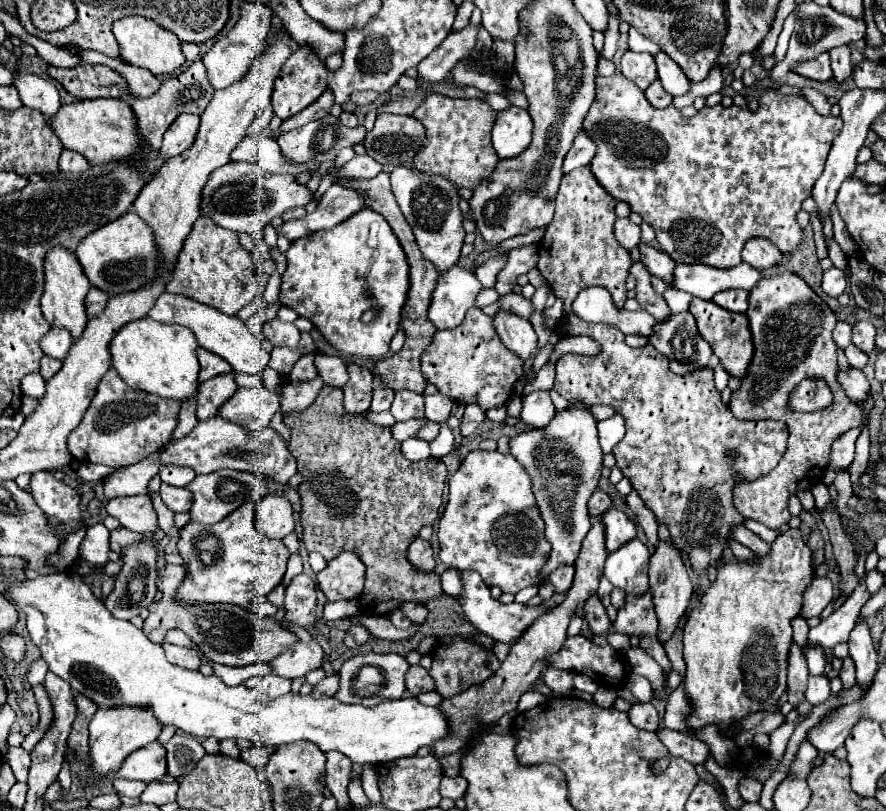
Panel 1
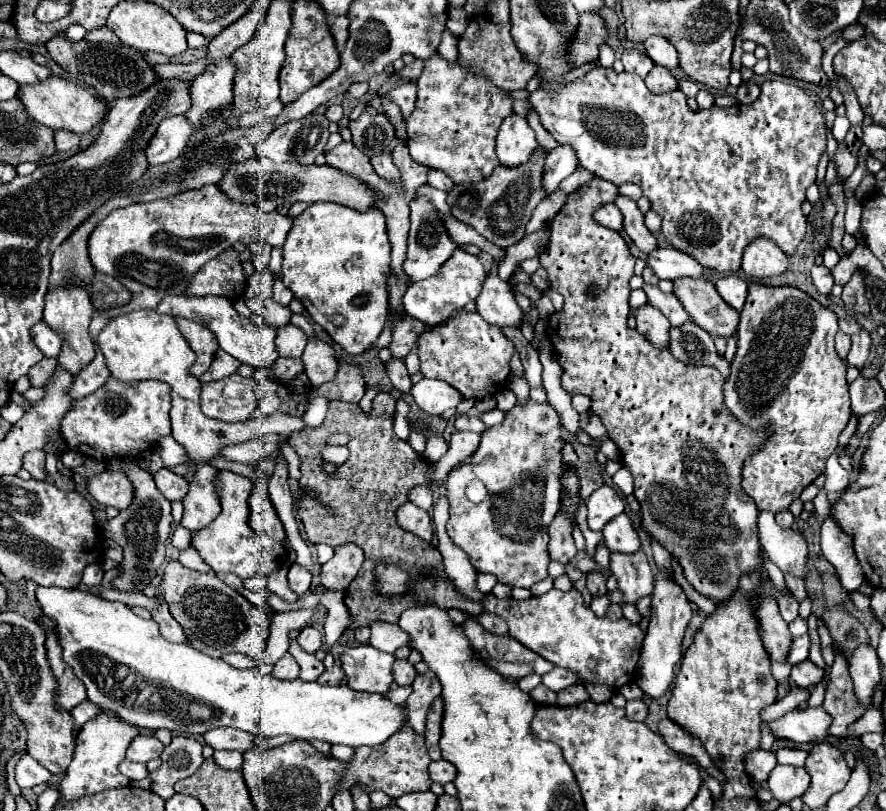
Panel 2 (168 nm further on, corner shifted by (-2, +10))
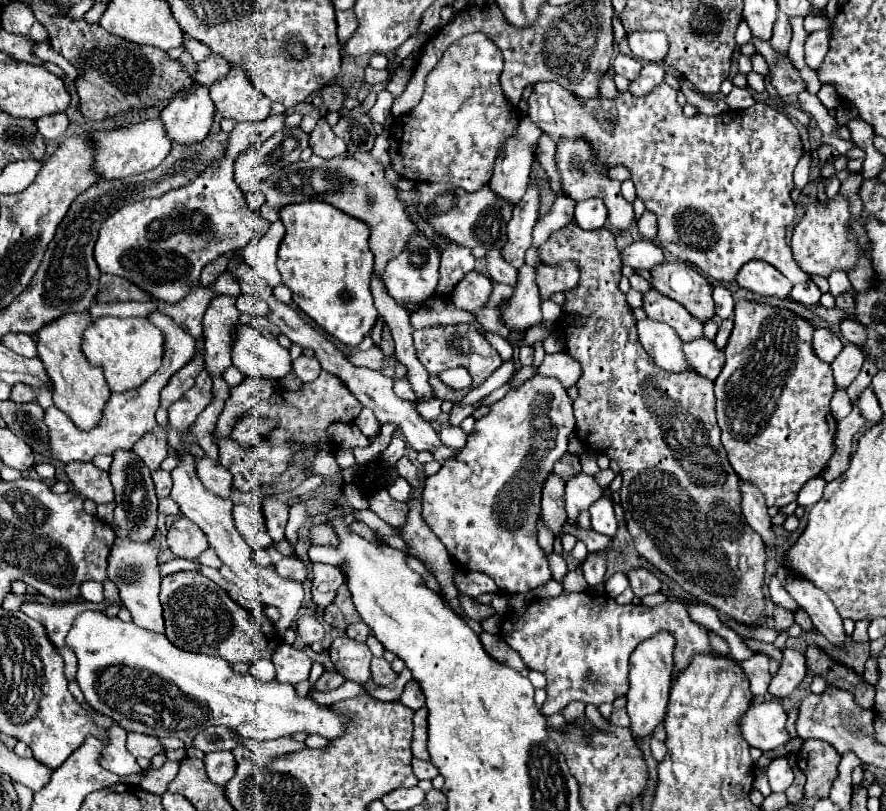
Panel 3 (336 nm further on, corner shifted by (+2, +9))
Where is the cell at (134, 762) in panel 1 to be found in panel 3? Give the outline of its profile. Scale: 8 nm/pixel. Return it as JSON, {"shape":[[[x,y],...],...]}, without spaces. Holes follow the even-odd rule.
{"shape":[[[128,733],[126,749],[128,749],[134,757],[146,757],[146,759],[152,759],[154,755],[158,755],[158,753],[164,751],[162,743],[160,743],[156,737],[142,735],[142,733]]]}

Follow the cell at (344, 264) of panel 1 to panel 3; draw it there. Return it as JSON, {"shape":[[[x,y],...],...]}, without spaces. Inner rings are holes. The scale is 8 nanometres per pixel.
{"shape":[[[306,201],[294,203],[280,209],[280,221],[286,227],[286,235],[278,249],[278,271],[282,283],[292,289],[292,301],[312,317],[322,329],[340,339],[346,345],[360,345],[362,339],[374,327],[378,311],[374,307],[370,295],[370,275],[374,267],[374,255],[368,247],[368,225],[344,215],[344,211],[322,203],[322,201]]]}

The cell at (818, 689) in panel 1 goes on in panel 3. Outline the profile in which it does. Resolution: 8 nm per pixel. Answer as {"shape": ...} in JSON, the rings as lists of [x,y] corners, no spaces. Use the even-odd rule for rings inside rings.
{"shape":[[[784,649],[780,667],[768,685],[768,693],[776,699],[784,699],[798,687],[798,683],[804,677],[806,677],[804,655],[796,649]]]}

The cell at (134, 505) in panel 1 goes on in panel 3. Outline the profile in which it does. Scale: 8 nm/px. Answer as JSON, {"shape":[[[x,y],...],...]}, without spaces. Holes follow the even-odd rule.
{"shape":[[[80,461],[68,463],[66,475],[82,497],[92,499],[94,503],[112,503],[114,501],[114,489],[110,485],[108,473],[98,469],[96,465],[80,463]]]}

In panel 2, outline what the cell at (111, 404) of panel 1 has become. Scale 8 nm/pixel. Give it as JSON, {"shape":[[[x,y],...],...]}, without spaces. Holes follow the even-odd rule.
{"shape":[[[108,378],[102,388],[96,392],[76,400],[74,408],[62,420],[62,438],[68,444],[68,450],[80,452],[88,458],[110,460],[110,458],[136,458],[144,450],[150,450],[158,444],[162,436],[170,434],[170,386],[160,380],[144,380],[144,382],[120,382],[118,378]]]}

